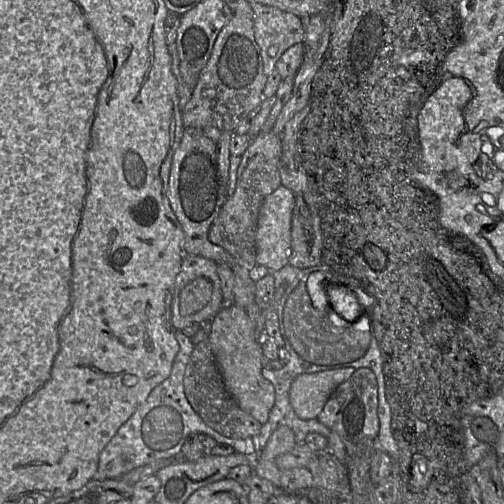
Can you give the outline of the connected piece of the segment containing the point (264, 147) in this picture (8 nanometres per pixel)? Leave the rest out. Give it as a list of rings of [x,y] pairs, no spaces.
[[[272,131],[261,132],[251,138],[250,144],[241,156],[237,171],[234,194],[229,197],[209,230],[209,240],[223,247],[233,257],[235,276],[234,304],[246,308],[256,298],[256,282],[250,277],[250,270],[257,265],[256,230],[261,206],[265,198],[282,185],[279,172],[282,155],[282,135]]]

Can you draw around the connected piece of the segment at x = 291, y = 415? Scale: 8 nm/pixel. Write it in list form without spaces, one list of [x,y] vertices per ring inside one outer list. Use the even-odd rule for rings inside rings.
[[[287,264],[280,270],[270,273],[273,273],[275,280],[273,307],[284,340],[284,347],[289,353],[289,360],[279,370],[265,367],[262,369],[264,378],[270,381],[275,388],[275,403],[270,411],[269,419],[262,425],[260,433],[252,437],[256,454],[261,453],[273,432],[280,426],[288,426],[293,430],[296,444],[305,443],[306,436],[311,432],[319,433],[326,438],[329,437],[331,430],[322,424],[318,418],[303,420],[294,411],[290,403],[289,391],[292,382],[298,375],[343,367],[369,368],[375,374],[378,385],[377,413],[380,427],[376,438],[377,449],[385,451],[393,459],[393,469],[390,476],[399,480],[400,487],[400,454],[391,431],[390,406],[385,396],[383,359],[378,342],[373,337],[372,332],[374,297],[360,286],[345,285],[354,292],[360,304],[360,314],[355,320],[347,321],[331,308],[326,292],[327,284],[321,284],[320,289],[310,287],[309,275],[313,273],[313,270],[300,269]]]

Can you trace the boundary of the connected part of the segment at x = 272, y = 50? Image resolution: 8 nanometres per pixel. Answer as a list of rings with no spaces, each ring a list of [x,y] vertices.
[[[257,2],[249,3],[254,12],[254,33],[261,50],[263,71],[269,76],[287,49],[303,43],[302,20],[291,12]]]

